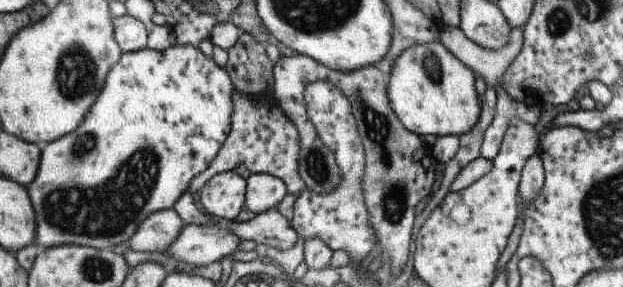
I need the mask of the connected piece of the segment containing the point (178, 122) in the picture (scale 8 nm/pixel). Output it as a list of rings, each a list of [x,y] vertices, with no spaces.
[[[177,43],[165,50],[151,50],[147,48],[123,54],[118,65],[110,71],[106,86],[103,87],[97,102],[90,109],[86,121],[79,127],[79,130],[73,132],[71,136],[65,135],[63,138],[59,138],[59,140],[43,145],[42,161],[40,162],[38,172],[39,178],[27,186],[38,218],[37,246],[40,249],[59,245],[93,246],[99,249],[113,248],[121,242],[127,243],[136,233],[139,225],[144,220],[147,220],[150,214],[158,210],[174,208],[177,201],[183,195],[189,193],[189,188],[193,184],[194,179],[210,167],[210,164],[218,156],[219,151],[225,144],[232,129],[233,112],[235,110],[235,103],[233,103],[232,97],[234,90],[235,85],[231,81],[229,71],[219,67],[215,63],[214,56],[207,58],[193,44],[181,46],[181,44]]]

